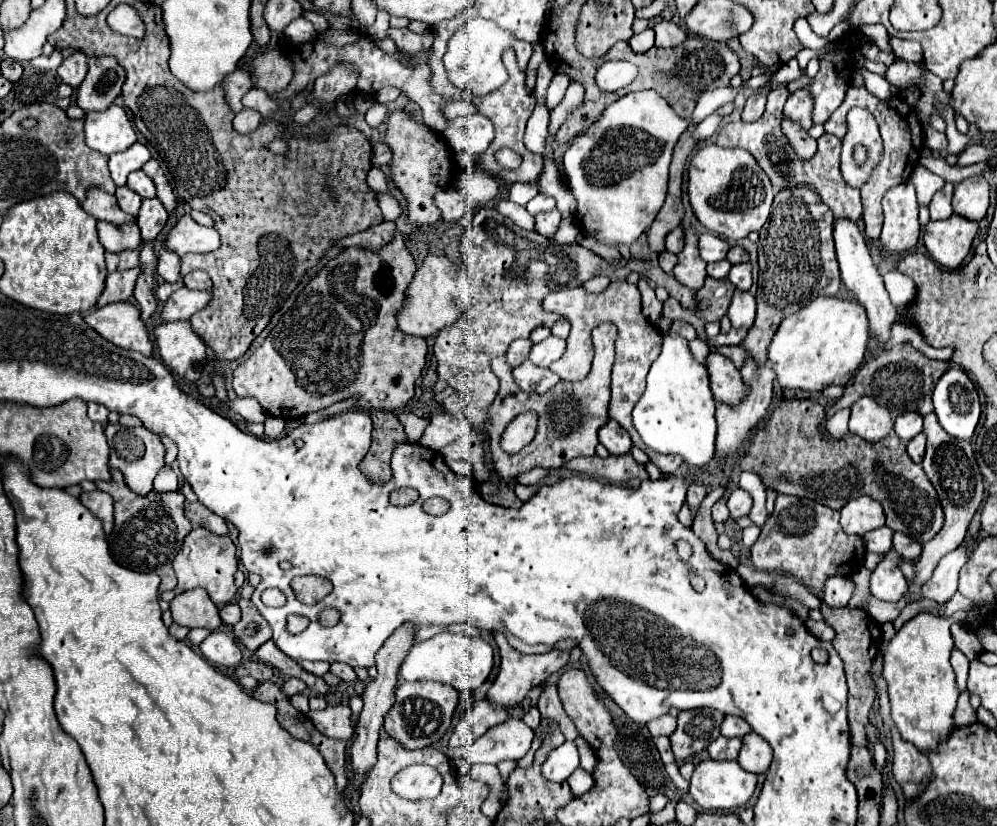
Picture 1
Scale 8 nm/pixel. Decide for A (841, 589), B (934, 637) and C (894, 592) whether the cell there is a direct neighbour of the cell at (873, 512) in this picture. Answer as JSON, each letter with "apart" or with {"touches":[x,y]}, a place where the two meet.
{"A":"apart","B":"apart","C":"apart"}

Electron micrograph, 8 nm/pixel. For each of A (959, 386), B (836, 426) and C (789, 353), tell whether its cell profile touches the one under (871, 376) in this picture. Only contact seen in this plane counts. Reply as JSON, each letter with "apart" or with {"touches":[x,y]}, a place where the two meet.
{"A":{"touches":[934,388]},"B":{"touches":[838,409]},"C":{"touches":[856,370]}}

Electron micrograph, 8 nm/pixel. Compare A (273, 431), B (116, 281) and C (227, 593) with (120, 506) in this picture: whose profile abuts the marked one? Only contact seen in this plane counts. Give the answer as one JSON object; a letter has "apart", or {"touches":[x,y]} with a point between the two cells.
{"A":"apart","B":"apart","C":{"touches":[175,557]}}

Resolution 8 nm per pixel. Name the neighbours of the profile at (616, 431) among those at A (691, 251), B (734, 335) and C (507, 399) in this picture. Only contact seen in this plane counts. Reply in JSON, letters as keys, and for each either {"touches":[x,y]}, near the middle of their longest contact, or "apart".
{"A":"apart","B":"apart","C":{"touches":[600,428]}}

